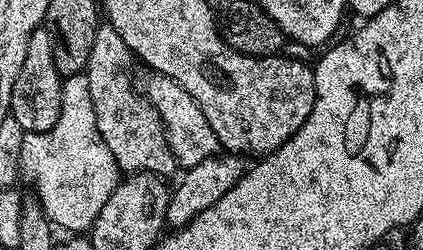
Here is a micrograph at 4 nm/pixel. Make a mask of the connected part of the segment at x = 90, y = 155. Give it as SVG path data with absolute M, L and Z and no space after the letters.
M86 74L69 75L64 78L61 93L61 113L57 123L48 131L41 133L26 132L21 141L20 163L22 178L31 182L34 198L43 206L43 212L56 228L64 227L67 233L87 233L97 221L105 201L113 197L113 189L117 189L121 172L113 153L109 153L109 145L101 137L97 129L97 117L93 113L93 100L89 98L89 81Z

